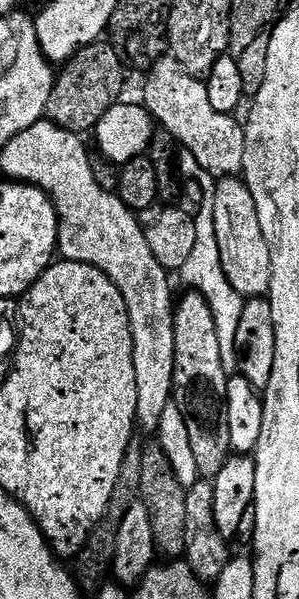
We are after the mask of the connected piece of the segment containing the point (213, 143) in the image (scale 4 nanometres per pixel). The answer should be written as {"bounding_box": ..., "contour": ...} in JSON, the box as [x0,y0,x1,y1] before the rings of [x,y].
{"bounding_box":[143,57,245,177],"contour":[[[161,57],[148,68],[149,76],[145,79],[145,100],[143,106],[164,130],[173,134],[174,140],[182,148],[189,150],[189,155],[212,177],[237,177],[242,174],[243,149],[245,148],[245,128],[236,123],[233,115],[224,115],[211,109],[211,101],[207,98],[207,89],[198,76],[187,73],[183,65],[172,57]]]}

